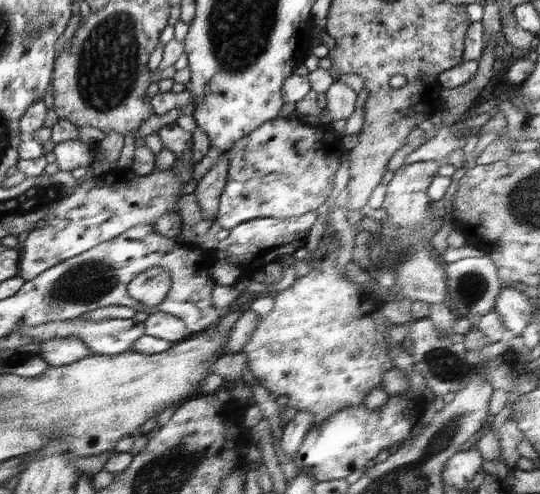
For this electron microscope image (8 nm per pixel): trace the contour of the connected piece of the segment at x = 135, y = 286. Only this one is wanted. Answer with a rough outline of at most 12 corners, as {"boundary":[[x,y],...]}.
{"boundary":[[157,266],[141,273],[128,292],[147,309],[170,290],[170,275]]}

